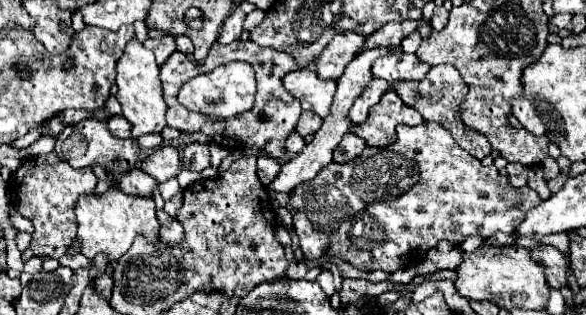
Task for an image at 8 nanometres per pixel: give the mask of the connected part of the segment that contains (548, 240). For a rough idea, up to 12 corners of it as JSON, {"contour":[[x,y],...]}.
{"contour":[[568,233],[548,235],[538,239],[552,245],[570,257]]}

